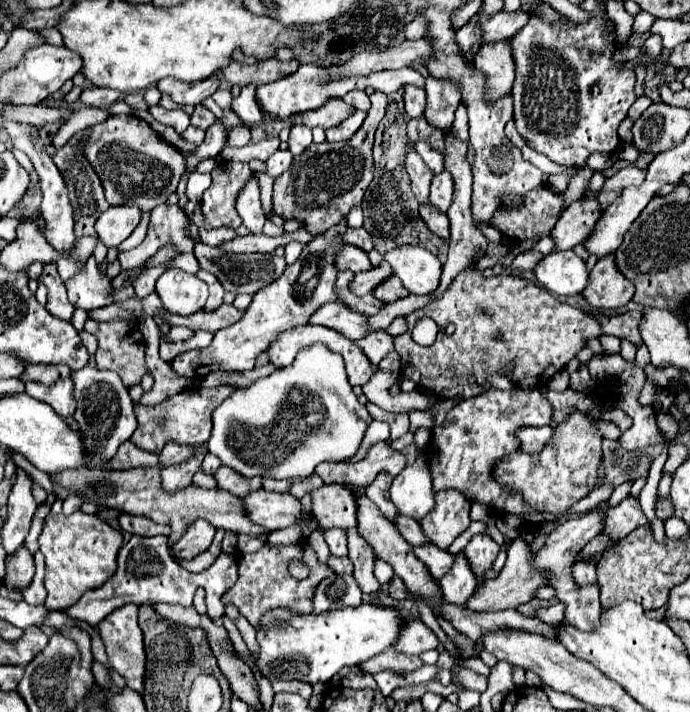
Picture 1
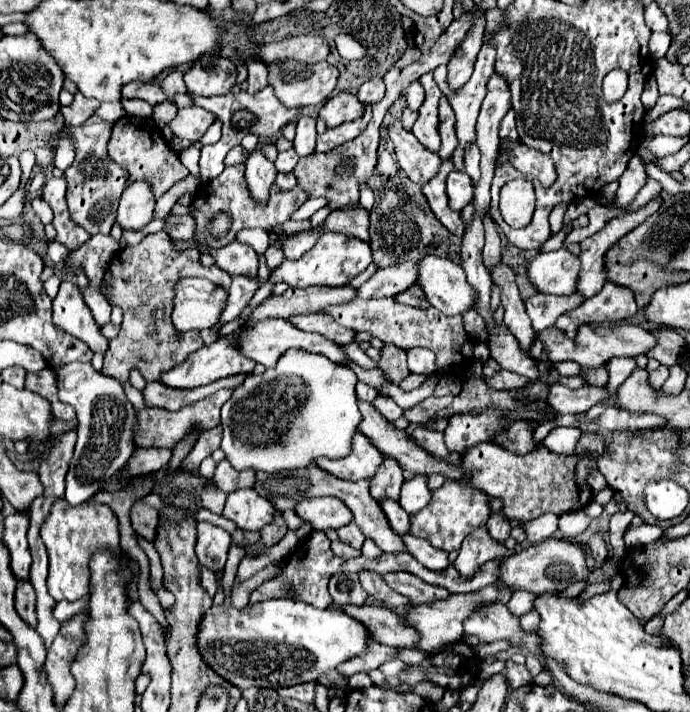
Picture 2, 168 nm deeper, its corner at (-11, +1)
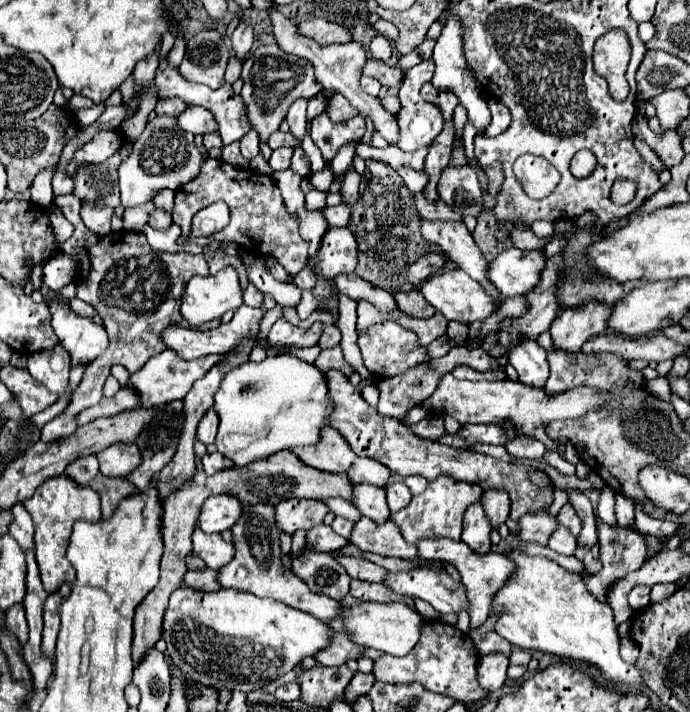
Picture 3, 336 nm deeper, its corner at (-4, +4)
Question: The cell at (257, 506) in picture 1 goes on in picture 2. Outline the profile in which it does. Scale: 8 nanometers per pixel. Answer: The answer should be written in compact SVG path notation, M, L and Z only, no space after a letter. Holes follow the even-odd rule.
M239 489L227 495L227 503L223 509L223 517L231 519L237 527L247 531L259 531L267 521L271 521L271 513L275 507L259 497L253 489Z

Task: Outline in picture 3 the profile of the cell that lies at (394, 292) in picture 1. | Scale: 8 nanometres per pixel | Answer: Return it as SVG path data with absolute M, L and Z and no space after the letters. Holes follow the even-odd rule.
M412 290L412 292L402 292L402 294L394 294L394 300L398 304L400 310L404 310L410 316L416 318L430 318L434 316L434 308L424 300L424 296L420 294L420 290Z

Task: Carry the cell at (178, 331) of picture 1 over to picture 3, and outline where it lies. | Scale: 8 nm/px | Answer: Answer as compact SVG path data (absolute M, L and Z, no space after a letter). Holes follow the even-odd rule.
M342 226L326 230L320 242L320 250L312 258L308 258L306 268L332 282L338 274L354 272L356 264L358 264L358 242L352 230L348 230L348 226Z

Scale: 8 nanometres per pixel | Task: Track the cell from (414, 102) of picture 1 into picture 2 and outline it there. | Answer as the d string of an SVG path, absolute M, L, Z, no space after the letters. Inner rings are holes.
M413 81L405 91L403 95L407 97L407 103L409 103L409 109L417 111L421 105L423 105L423 99L425 99L425 93L423 93L423 87L419 81Z

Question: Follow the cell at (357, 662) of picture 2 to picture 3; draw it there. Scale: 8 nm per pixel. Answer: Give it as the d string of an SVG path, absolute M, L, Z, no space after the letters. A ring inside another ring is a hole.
M334 634L330 646L324 648L322 652L318 652L316 660L322 662L324 666L342 666L348 660L358 660L364 650L366 648L356 646L356 642L352 642L348 638L348 634Z

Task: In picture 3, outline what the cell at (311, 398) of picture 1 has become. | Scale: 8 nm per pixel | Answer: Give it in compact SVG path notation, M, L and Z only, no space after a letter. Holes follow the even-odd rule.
M278 354L262 362L246 362L228 372L214 396L214 410L220 418L216 436L218 452L230 458L236 466L246 466L248 462L268 458L282 450L320 442L320 432L328 426L328 418L332 414L332 400L328 398L328 382L322 370L296 356Z

